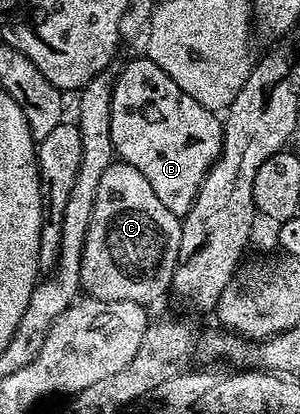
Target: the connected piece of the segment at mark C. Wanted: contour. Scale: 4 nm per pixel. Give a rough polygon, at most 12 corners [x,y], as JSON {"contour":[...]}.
{"contour":[[132,164],[100,176],[80,264],[96,300],[170,290],[182,223]]}

